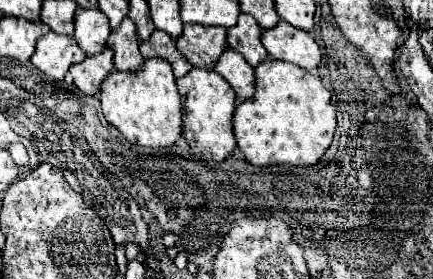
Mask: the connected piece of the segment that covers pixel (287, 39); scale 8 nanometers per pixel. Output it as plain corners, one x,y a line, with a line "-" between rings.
278,22
274,28
262,32
262,44
276,60
296,64
304,70
314,70
320,64
320,48
316,40
288,22

